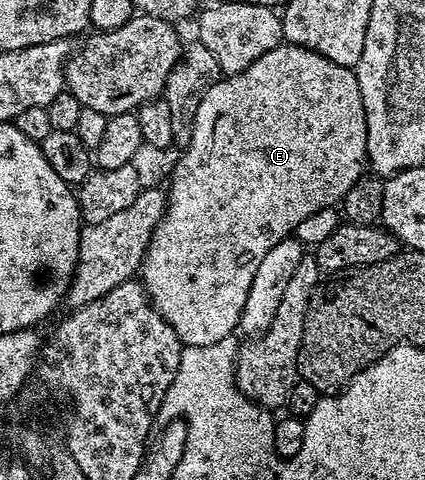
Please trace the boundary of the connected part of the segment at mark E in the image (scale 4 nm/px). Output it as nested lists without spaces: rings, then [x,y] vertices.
[[[288,44],[276,46],[271,52],[259,56],[259,60],[255,60],[255,64],[251,64],[243,72],[222,77],[210,90],[205,91],[193,117],[189,144],[180,151],[173,173],[167,182],[165,215],[153,230],[139,269],[139,281],[153,309],[159,316],[163,316],[163,320],[167,320],[167,324],[171,326],[182,344],[189,348],[215,344],[230,337],[234,333],[233,329],[236,331],[240,327],[243,304],[247,304],[247,292],[251,290],[251,280],[255,280],[255,272],[263,256],[267,256],[267,252],[271,252],[275,244],[290,237],[307,216],[314,215],[320,209],[336,207],[341,199],[347,196],[351,184],[355,184],[355,180],[363,176],[367,166],[366,152],[367,122],[356,73],[350,67],[331,64],[331,60],[319,56],[314,50],[308,50],[306,46]]]

